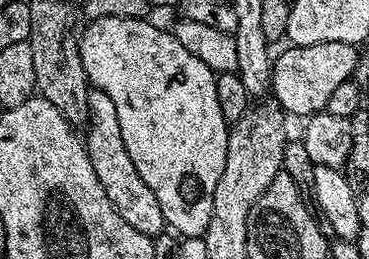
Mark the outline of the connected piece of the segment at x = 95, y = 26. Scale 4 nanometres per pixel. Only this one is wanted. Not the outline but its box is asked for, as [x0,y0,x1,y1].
[81,17,229,237]

